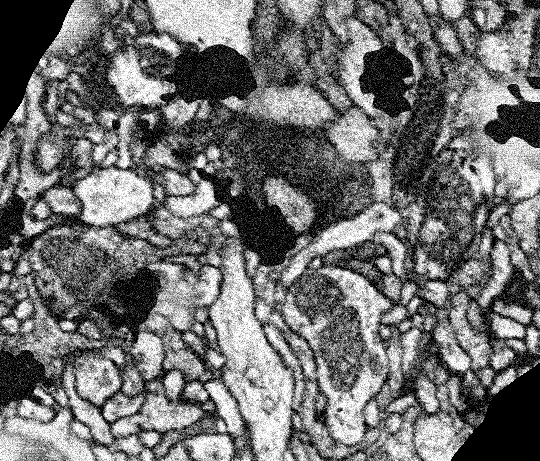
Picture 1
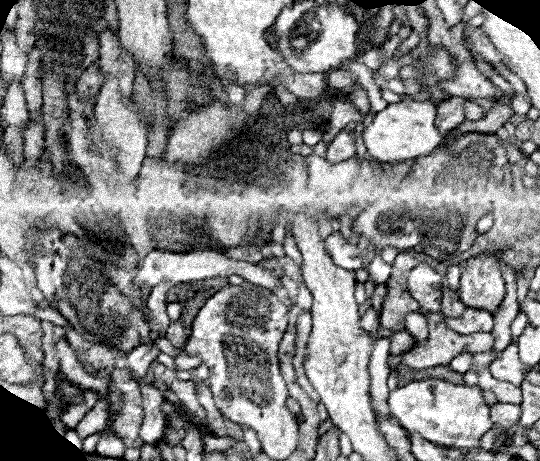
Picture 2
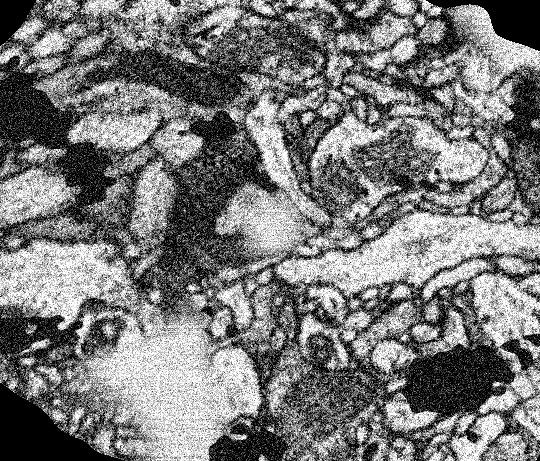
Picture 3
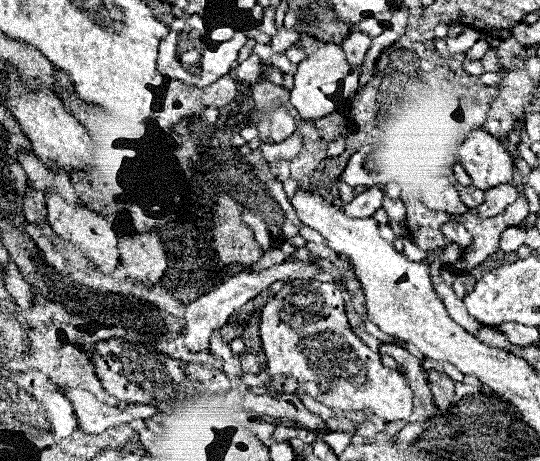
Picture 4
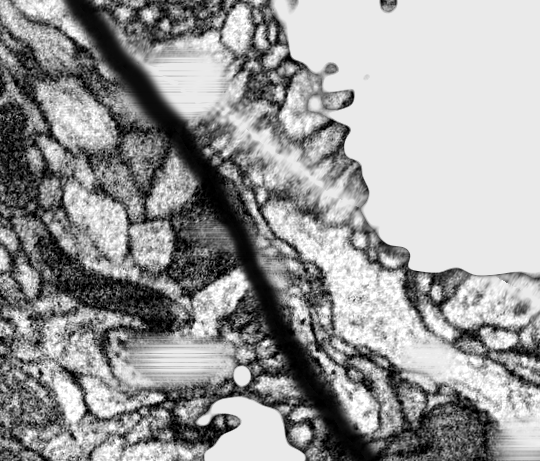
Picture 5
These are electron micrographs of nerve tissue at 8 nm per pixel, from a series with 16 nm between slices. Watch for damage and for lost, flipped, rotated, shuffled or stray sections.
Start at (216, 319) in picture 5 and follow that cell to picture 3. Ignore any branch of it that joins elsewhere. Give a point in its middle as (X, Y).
(268, 135)

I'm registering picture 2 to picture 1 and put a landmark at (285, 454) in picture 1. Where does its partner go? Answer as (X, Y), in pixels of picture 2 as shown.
(347, 437)

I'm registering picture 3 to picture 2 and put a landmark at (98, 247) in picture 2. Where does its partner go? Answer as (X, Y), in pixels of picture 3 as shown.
(217, 76)

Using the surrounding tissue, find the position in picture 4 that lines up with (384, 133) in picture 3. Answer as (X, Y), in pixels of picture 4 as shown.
(310, 375)

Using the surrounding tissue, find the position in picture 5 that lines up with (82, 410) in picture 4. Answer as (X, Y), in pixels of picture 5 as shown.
(91, 396)

